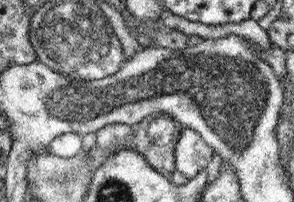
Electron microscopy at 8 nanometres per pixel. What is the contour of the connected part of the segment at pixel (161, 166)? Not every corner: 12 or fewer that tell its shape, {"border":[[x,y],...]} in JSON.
{"border":[[146,115],[132,128],[135,150],[155,171],[175,170],[174,145],[183,128],[173,125],[167,143],[145,130],[157,115]]}

